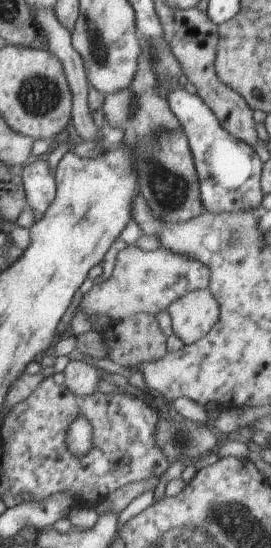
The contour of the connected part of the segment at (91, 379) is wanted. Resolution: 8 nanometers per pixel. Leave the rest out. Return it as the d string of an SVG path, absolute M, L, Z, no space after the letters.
M72 357L60 379L75 397L90 397L99 393L100 374L95 366L89 364L89 359Z

